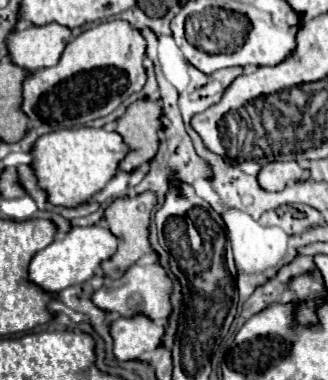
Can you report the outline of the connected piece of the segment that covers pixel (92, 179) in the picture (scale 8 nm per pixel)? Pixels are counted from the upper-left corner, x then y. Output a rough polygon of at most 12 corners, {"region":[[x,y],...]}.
{"region":[[66,128],[32,144],[54,206],[78,206],[116,174],[114,130]]}

